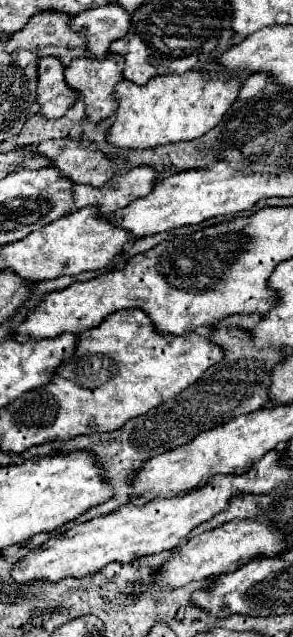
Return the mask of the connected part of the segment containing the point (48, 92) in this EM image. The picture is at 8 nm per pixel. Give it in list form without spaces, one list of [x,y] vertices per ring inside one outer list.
[[[54,56],[40,58],[38,62],[38,96],[40,114],[44,118],[62,118],[76,102],[76,92],[64,80],[64,66]]]

